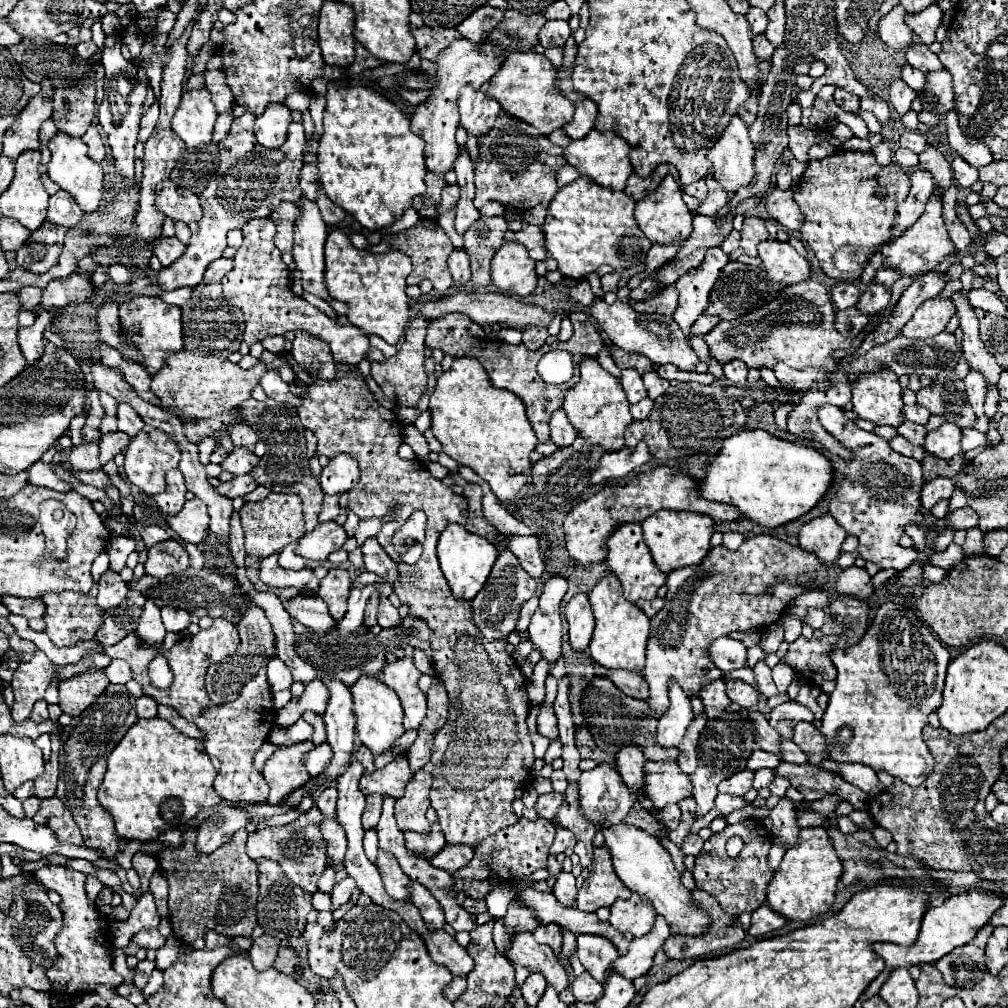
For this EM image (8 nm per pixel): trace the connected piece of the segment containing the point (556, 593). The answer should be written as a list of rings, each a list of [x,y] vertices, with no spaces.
[[[554,574],[546,580],[544,590],[540,594],[540,606],[534,612],[528,634],[534,642],[534,648],[542,652],[542,656],[548,662],[554,662],[560,656],[560,632],[562,632],[562,620],[560,620],[560,602],[568,590],[566,578],[560,574]]]

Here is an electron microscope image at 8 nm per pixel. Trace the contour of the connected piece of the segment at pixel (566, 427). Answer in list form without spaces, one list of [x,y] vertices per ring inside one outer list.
[[[556,410],[556,414],[552,414],[550,418],[550,432],[552,432],[552,442],[556,442],[558,446],[570,446],[576,438],[576,428],[568,422],[564,410]]]

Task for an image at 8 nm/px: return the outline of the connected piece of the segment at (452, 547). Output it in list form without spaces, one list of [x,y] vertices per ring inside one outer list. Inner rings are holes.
[[[448,524],[446,530],[438,538],[440,568],[456,598],[472,600],[482,590],[496,556],[498,556],[498,550],[492,542],[488,542],[484,536],[464,530],[464,526],[460,526],[460,524]]]

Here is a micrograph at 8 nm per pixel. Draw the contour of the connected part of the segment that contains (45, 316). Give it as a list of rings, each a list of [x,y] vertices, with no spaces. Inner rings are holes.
[[[43,312],[36,318],[32,326],[28,326],[28,328],[20,326],[18,328],[18,342],[20,342],[22,354],[28,360],[28,364],[34,364],[42,356],[42,352],[44,352],[42,332],[45,331],[53,315],[52,312]]]

